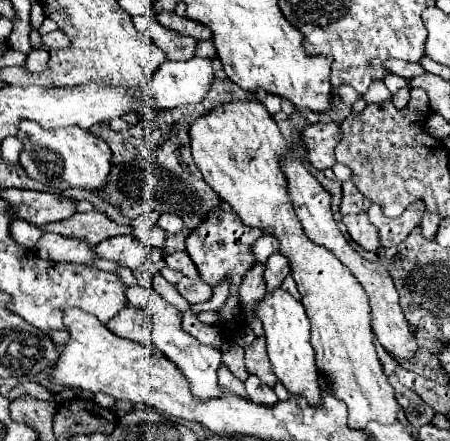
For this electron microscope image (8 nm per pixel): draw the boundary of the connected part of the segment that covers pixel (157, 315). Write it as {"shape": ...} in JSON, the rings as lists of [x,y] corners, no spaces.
{"shape":[[[161,298],[155,300],[155,310],[151,314],[151,330],[153,330],[153,344],[181,370],[181,374],[189,382],[191,394],[197,400],[205,402],[211,398],[221,398],[221,388],[217,386],[217,368],[223,364],[221,352],[215,348],[209,348],[209,346],[203,346],[193,336],[183,332],[181,316],[179,316],[179,310],[175,306],[167,304]]]}

